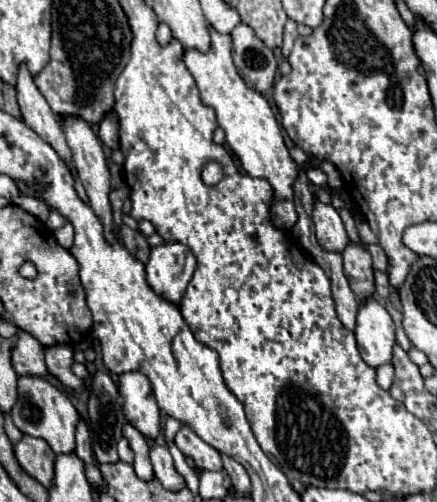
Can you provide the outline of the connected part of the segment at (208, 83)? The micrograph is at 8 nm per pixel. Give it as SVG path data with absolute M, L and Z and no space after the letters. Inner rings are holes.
M211 29L211 49L209 53L187 51L183 57L187 69L191 71L197 89L203 97L203 105L211 107L217 115L217 125L225 131L225 141L231 151L239 157L243 169L251 177L267 179L275 199L293 199L293 183L297 175L309 169L309 161L305 165L297 165L281 137L281 127L275 119L275 113L267 99L261 93L249 89L239 77L233 57L231 57L231 37L219 35Z

